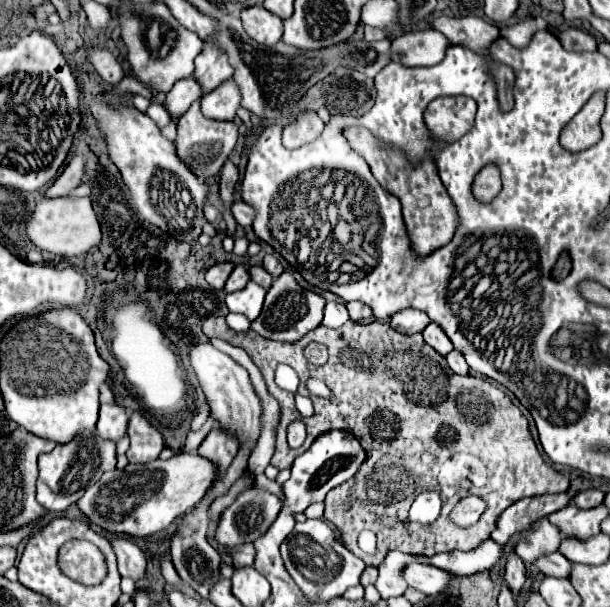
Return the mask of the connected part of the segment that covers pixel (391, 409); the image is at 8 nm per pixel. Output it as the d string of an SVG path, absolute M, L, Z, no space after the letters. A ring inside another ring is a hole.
M207 318L203 322L203 332L209 338L221 338L233 346L243 348L249 358L255 362L255 366L261 370L263 380L267 384L267 390L273 394L273 398L277 398L279 408L281 408L281 418L279 418L279 426L277 426L277 446L275 446L275 454L271 458L271 464L279 470L289 468L295 460L295 456L303 454L311 442L329 430L347 430L353 432L355 438L361 442L361 446L367 450L367 460L363 462L363 466L359 468L359 472L355 474L355 478L347 480L343 486L333 488L327 498L325 498L325 518L335 524L335 528L341 532L341 540L343 544L355 552L355 556L359 556L367 566L379 566L385 558L385 554L389 550L401 550L407 554L423 554L423 556L433 556L439 552L451 552L451 550L473 550L477 548L483 540L489 538L491 530L495 528L495 522L499 518L499 514L511 506L513 502L525 498L525 496L539 496L539 494L557 494L557 492L565 492L569 490L569 478L559 474L553 466L549 466L543 456L539 454L531 432L529 432L529 424L527 418L521 414L521 410L511 402L509 394L501 388L497 388L495 384L491 384L489 380L485 380L483 376L475 378L475 376L455 376L451 372L451 368L445 362L445 356L441 356L435 348L431 348L421 334L399 334L393 328L389 328L387 322L369 322L369 324L359 324L359 322L347 322L345 326L333 330L333 328L325 328L319 326L315 330L311 330L305 338L301 338L299 342L275 342L275 340L267 340L259 334L255 334L253 330L249 332L235 332L227 326L225 318ZM309 342L321 342L329 348L329 362L323 366L309 366L309 362L303 356L303 348ZM277 364L289 364L297 376L301 378L299 390L297 394L301 396L309 396L307 388L305 388L305 380L309 376L317 376L321 378L333 392L333 398L325 398L325 400L313 400L313 408L315 414L311 418L301 418L297 408L295 408L295 394L281 390L273 376L275 376L275 368ZM297 418L301 418L307 426L307 438L305 444L301 448L289 448L287 440L285 440L285 430L287 426ZM425 490L435 490L439 492L441 500L443 500L443 510L441 516L429 524L429 526L421 526L415 522L407 522L407 512L415 500L415 496L419 492ZM469 494L477 494L487 502L487 510L485 514L479 518L477 524L473 524L471 528L457 528L451 520L449 520L449 512L453 510L453 506L469 496ZM353 498L353 508L345 510L345 500ZM383 514L391 514L399 520L399 524L395 528L381 528L377 526L377 518ZM361 530L373 530L377 534L377 554L365 554L359 546L357 546L357 536Z

